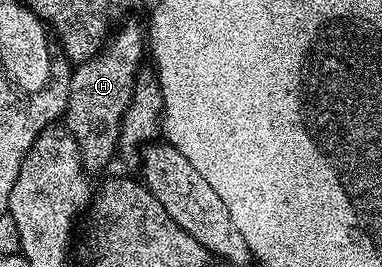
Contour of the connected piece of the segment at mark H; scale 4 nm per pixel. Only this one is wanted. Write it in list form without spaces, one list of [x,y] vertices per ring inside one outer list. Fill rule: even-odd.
[[[126,25],[123,29],[115,28],[109,34],[105,45],[99,49],[96,56],[88,61],[79,61],[73,66],[70,74],[70,90],[68,91],[68,103],[64,114],[64,128],[76,139],[82,166],[87,174],[95,175],[101,169],[106,169],[110,165],[110,160],[114,157],[114,152],[119,152],[120,146],[118,137],[122,133],[122,119],[126,114],[126,108],[130,105],[130,100],[134,94],[134,86],[139,80],[138,60],[144,57],[146,41],[144,29],[138,25]]]

